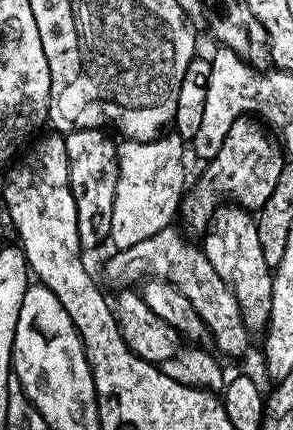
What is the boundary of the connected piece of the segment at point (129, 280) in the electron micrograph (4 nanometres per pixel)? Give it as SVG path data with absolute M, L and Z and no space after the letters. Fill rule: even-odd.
M175 225L167 226L162 228L162 232L154 232L154 236L146 240L138 240L138 244L130 248L112 252L104 266L105 278L116 285L116 288L130 288L148 278L164 279L174 284L207 324L219 350L230 356L242 355L250 344L252 334L244 322L237 297L228 283L214 270L203 249L197 243L195 246L183 229L176 229Z

